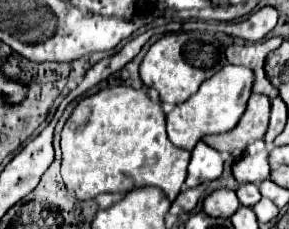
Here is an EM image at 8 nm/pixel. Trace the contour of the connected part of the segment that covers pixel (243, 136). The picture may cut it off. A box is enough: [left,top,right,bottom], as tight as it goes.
[203,93,271,151]

